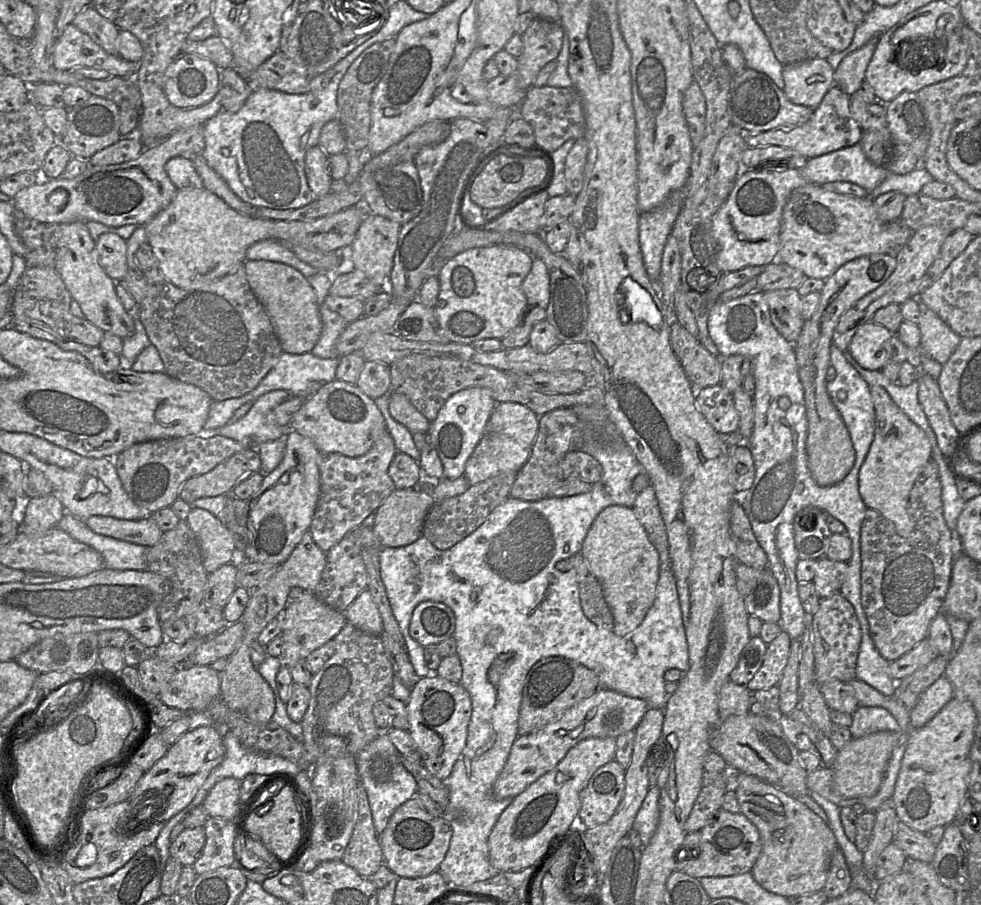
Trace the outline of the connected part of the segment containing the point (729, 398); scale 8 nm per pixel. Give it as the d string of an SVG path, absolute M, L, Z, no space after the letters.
M722 385L696 389L695 401L709 424L722 436L738 431L739 414L734 398Z

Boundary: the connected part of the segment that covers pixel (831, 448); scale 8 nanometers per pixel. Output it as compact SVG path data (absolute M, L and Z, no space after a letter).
M895 254L861 256L842 265L825 281L818 309L805 321L799 338L793 344L808 420L807 463L813 480L819 486L831 486L841 482L853 468L856 459L850 434L826 388L834 329L839 318L860 299L880 287L896 267Z

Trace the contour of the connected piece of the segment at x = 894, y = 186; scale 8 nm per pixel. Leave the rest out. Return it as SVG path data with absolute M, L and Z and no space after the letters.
M920 166L907 174L894 174L890 172L880 185L869 193L872 199L891 191L909 196L920 193L924 185L932 181L934 179L928 170Z

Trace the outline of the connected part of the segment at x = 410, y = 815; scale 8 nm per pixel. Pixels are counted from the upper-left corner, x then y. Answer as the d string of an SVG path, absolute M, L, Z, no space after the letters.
M414 798L399 806L378 836L383 863L400 878L419 878L438 871L450 845L452 828L449 820L433 816Z

